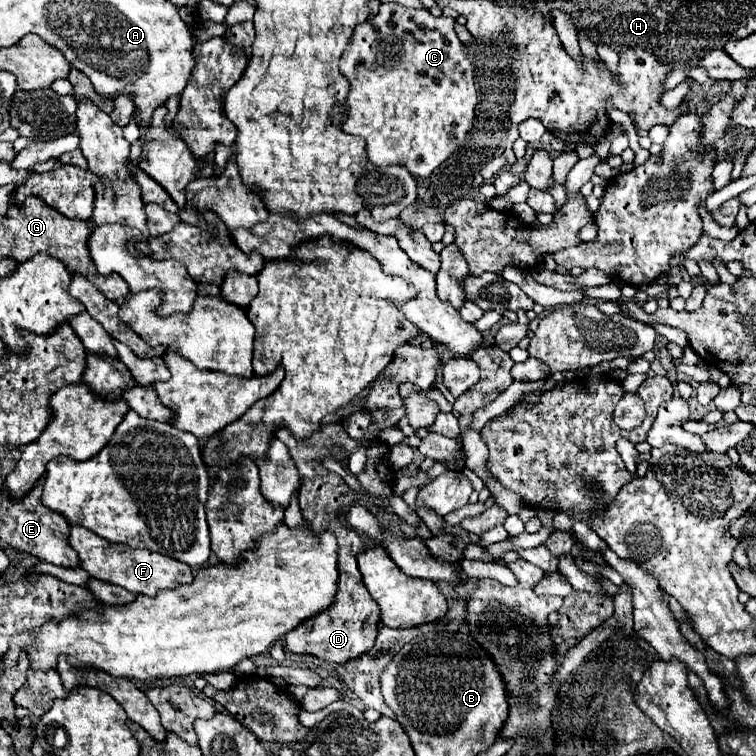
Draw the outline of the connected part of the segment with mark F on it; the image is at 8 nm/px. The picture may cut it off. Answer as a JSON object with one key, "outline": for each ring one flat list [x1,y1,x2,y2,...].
{"outline":[[71,525,69,545,79,555,79,567,85,569,91,577,95,577,99,581,105,581,105,583,119,585,119,587,123,587,127,591,133,591,133,593,143,593,143,595,155,597,157,591,175,589,183,583,193,581,191,567,177,561,177,559,171,559,167,555,155,553,155,551,149,551,149,549,131,549,127,545,103,541,97,533,91,533,89,529,83,529,79,525]]}

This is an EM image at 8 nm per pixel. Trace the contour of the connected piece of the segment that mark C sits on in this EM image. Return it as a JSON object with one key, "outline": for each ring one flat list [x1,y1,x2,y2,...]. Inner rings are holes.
{"outline":[[383,3,375,17,355,29,351,45,341,59,343,73,351,83,341,129,365,139,367,157,375,167,385,169,389,165,403,165,411,175,427,177,463,145,475,119,477,89,473,83,473,65,467,61,467,51,457,39,453,25,453,17,435,17,429,9]]}

